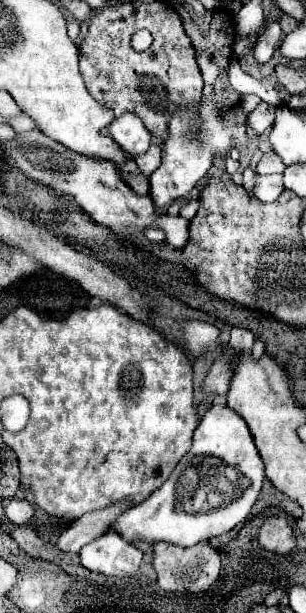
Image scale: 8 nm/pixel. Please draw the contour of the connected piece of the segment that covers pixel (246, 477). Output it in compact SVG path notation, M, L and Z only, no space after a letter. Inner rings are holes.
M212 405L194 431L192 449L180 459L164 485L158 487L146 501L132 505L128 513L122 513L114 521L112 529L126 541L168 541L180 547L192 547L200 541L208 541L210 537L224 535L242 523L258 499L262 481L264 463L246 421L228 407ZM198 489L208 493L210 505L196 505Z

